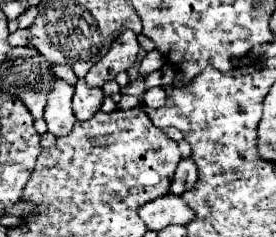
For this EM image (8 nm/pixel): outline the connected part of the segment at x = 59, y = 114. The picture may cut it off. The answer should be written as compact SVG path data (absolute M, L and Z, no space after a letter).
M63 80L55 82L55 88L51 88L47 96L47 108L45 108L45 122L51 134L67 136L75 124L71 98L75 88Z

